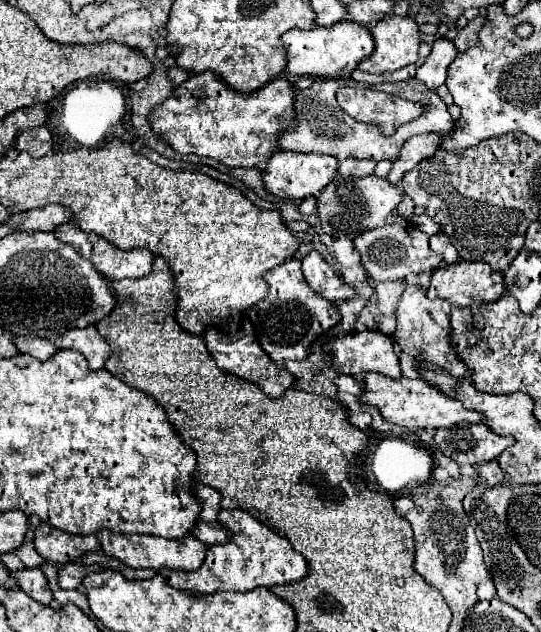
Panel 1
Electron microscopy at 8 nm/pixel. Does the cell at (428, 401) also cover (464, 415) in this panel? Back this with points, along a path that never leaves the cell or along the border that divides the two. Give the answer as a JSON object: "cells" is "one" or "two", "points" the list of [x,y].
{"cells":"one","points":[[446,408]]}

